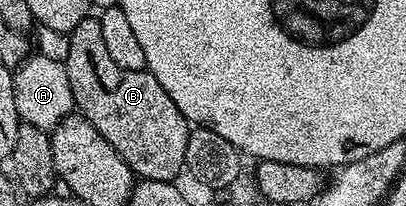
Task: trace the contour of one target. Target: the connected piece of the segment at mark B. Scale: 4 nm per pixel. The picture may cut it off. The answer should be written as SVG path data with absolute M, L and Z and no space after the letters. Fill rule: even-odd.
M87 16L67 36L69 51L63 57L67 80L71 80L73 105L123 156L138 179L147 182L173 182L185 170L184 157L191 124L175 108L175 100L163 92L163 84L144 68L128 70L113 59L105 30Z

